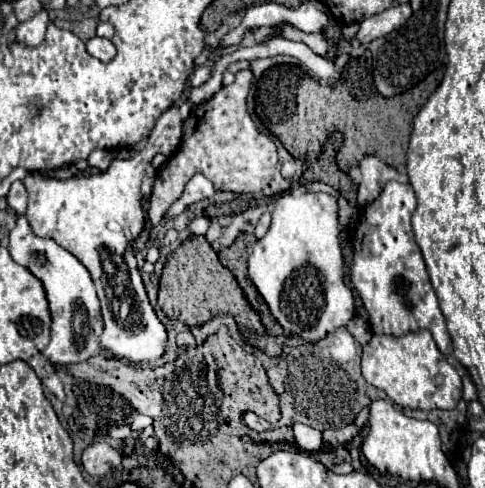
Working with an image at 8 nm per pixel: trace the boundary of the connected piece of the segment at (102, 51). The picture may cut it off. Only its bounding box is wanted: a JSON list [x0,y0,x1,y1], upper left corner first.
[86,37,116,61]

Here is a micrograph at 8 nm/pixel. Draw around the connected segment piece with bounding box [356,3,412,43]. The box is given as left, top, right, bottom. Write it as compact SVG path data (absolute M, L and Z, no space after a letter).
M400 3L396 7L382 11L382 13L376 13L376 15L372 15L360 23L360 31L356 35L356 41L358 43L370 43L382 35L388 35L394 29L402 27L410 15L412 15L410 3Z

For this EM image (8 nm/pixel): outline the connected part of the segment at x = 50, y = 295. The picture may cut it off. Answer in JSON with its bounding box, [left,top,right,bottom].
[6,181,102,367]

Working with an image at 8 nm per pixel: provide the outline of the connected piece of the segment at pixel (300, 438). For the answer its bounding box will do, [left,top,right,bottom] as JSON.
[292,423,322,451]

